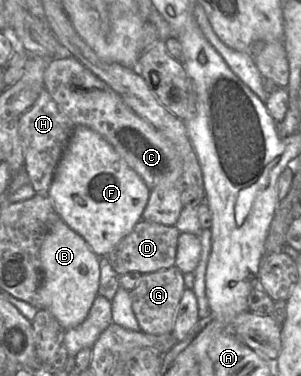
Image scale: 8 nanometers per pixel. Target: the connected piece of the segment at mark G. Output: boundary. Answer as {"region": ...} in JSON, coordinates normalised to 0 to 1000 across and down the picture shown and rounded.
{"region":[[[585,707],[472,729],[452,761],[429,774],[439,822],[465,880],[508,891],[571,886],[581,840],[615,766],[611,731]]]}

